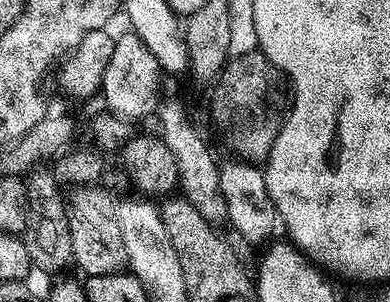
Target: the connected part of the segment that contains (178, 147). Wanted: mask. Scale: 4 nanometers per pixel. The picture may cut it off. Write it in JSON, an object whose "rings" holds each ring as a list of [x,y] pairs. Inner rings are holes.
{"rings":[[[170,98],[159,101],[156,107],[158,114],[158,126],[160,137],[164,144],[168,144],[168,152],[176,156],[176,168],[178,169],[178,186],[180,187],[181,197],[193,204],[196,212],[204,216],[212,224],[225,219],[226,204],[220,186],[220,162],[214,159],[214,154],[210,151],[208,143],[202,139],[202,134],[190,123],[190,118],[186,115],[186,106],[178,98]]]}

